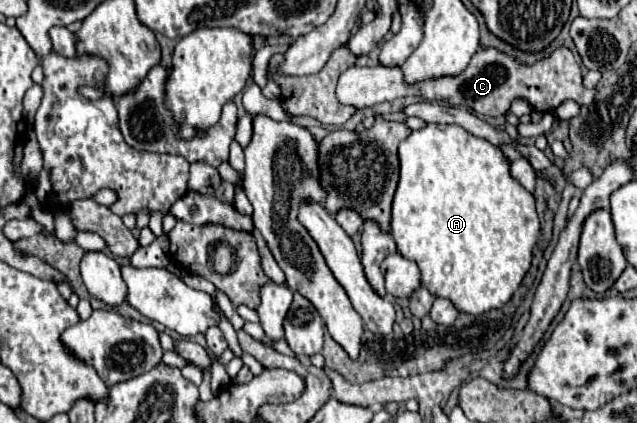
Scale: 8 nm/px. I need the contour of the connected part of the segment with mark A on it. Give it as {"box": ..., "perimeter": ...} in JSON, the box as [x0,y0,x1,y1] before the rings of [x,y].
{"box":[390,123,540,315],"perimeter":[[[430,123],[426,129],[412,131],[412,135],[400,143],[398,153],[400,153],[400,181],[398,181],[398,189],[396,189],[394,203],[392,203],[392,225],[390,225],[390,233],[394,237],[398,253],[418,265],[420,281],[432,295],[450,299],[454,303],[454,307],[462,313],[480,315],[490,309],[500,309],[502,305],[506,305],[510,301],[510,297],[514,295],[514,291],[520,287],[520,283],[530,267],[532,249],[534,249],[534,245],[538,241],[538,233],[540,233],[540,221],[538,221],[538,213],[534,207],[534,195],[528,193],[522,185],[518,185],[518,181],[514,181],[510,177],[510,165],[504,159],[502,149],[488,143],[486,139],[470,135],[460,125],[432,125]]]}

